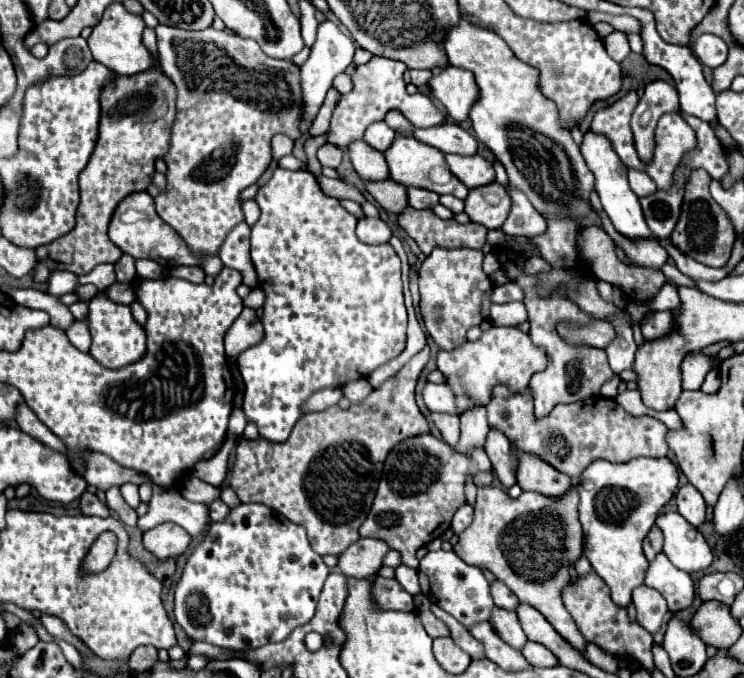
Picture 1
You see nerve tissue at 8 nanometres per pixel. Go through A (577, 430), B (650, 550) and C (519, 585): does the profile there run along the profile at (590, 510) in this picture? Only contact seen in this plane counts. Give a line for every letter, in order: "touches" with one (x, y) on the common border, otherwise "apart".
A: touches (619, 462)
B: touches (642, 544)
C: touches (578, 517)

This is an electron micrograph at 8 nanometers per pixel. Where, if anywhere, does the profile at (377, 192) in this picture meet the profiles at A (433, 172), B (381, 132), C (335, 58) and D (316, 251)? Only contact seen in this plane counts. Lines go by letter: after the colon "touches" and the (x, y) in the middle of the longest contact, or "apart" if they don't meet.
A: touches (398, 183)
B: apart
C: apart
D: apart

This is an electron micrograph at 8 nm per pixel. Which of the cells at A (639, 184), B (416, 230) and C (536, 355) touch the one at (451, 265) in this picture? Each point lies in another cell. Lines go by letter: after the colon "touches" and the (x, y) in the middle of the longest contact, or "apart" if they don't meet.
A: apart
B: touches (454, 248)
C: touches (453, 348)

